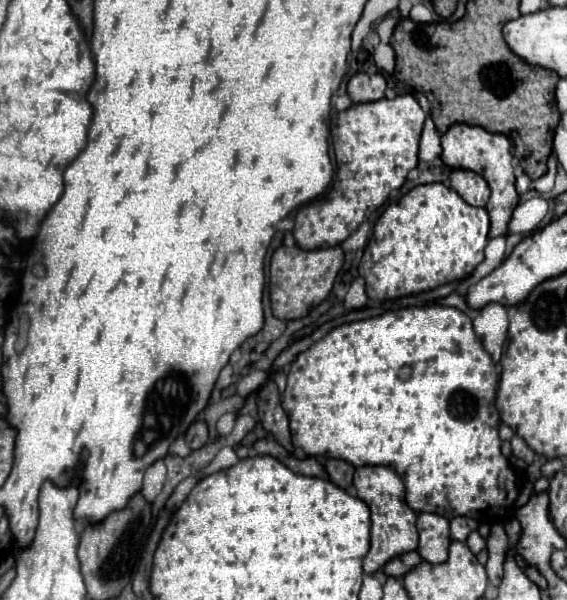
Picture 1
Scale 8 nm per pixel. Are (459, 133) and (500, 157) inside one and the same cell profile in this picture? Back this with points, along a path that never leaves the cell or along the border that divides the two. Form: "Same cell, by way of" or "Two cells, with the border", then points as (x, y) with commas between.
Same cell, by way of (480, 144)

